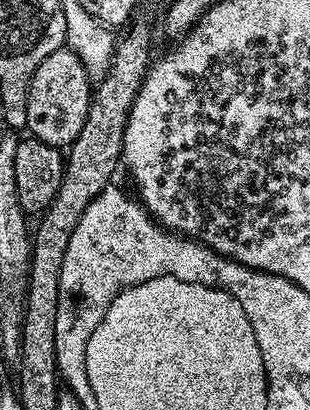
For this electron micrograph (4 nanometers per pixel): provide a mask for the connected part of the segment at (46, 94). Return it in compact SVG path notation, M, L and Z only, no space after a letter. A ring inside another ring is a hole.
M65 47L52 51L52 55L48 55L48 59L36 67L28 87L26 129L29 136L65 150L78 138L80 131L84 131L84 119L88 119L91 96L92 78L84 63L80 63L80 55Z

